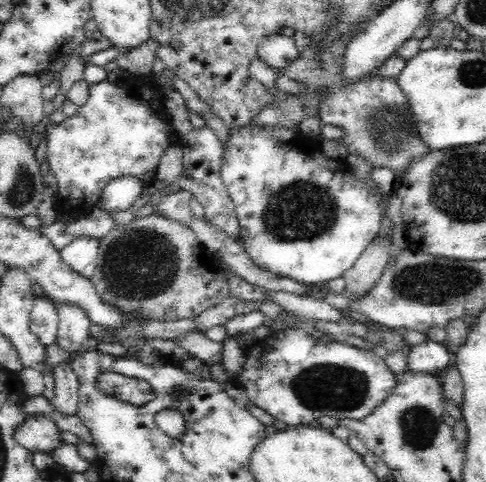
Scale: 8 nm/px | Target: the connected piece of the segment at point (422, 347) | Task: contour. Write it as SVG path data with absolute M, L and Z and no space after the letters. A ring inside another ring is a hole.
M430 339L412 346L408 352L407 370L439 376L440 372L450 364L450 352L446 345Z

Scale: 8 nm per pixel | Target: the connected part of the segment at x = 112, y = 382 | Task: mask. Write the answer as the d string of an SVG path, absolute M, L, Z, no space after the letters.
M114 371L98 373L94 386L104 396L134 406L143 405L154 398L152 387L146 381L129 374L123 375Z

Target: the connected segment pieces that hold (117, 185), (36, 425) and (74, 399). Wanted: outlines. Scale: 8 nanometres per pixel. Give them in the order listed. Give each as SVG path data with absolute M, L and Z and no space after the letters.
M134 175L114 178L102 190L101 198L96 206L109 213L128 210L138 196L141 195L146 184L142 177L138 178Z
M27 418L14 431L16 444L30 453L49 452L60 440L56 436L56 425L47 418Z
M70 362L51 367L55 380L53 405L64 416L77 416L79 380Z

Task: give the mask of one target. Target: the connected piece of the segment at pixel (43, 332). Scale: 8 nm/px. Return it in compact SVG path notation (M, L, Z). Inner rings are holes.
M45 295L37 296L30 314L30 330L37 339L48 346L55 342L59 316L54 303Z

